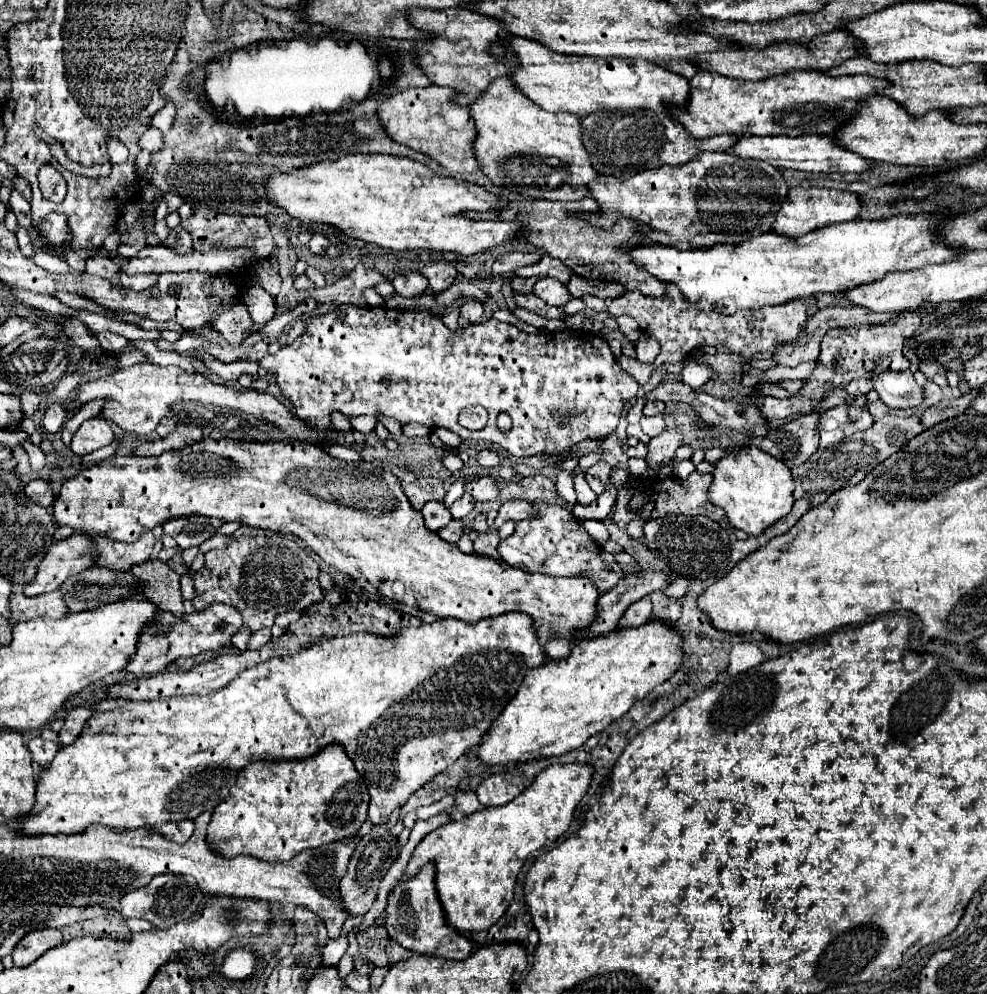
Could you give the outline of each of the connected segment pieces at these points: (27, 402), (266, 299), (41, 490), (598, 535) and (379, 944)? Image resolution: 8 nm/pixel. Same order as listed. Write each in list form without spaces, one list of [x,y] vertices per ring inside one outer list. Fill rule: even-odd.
[[[17,389],[17,391],[9,391],[9,393],[15,395],[15,397],[21,397],[21,411],[23,411],[27,417],[31,417],[31,415],[37,411],[39,401],[41,401],[39,393],[29,391],[29,389]]]
[[[249,283],[249,287],[243,293],[243,301],[245,301],[251,321],[253,321],[249,331],[263,329],[265,323],[275,317],[275,299],[263,287]]]
[[[33,479],[25,485],[25,495],[29,495],[29,499],[33,499],[33,503],[41,505],[41,507],[49,507],[53,503],[53,489],[51,483],[43,481],[43,479]]]
[[[587,519],[583,525],[585,525],[587,533],[589,533],[597,543],[601,543],[601,545],[603,545],[603,543],[609,539],[609,533],[607,533],[607,527],[605,527],[605,523],[603,523],[603,521]]]
[[[369,927],[369,931],[359,933],[359,951],[365,959],[369,959],[375,967],[387,967],[387,955],[385,955],[385,945],[387,945],[387,931],[383,927]]]

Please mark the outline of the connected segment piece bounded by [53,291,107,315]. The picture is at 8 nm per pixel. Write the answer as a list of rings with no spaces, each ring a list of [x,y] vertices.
[[[59,291],[59,293],[53,293],[53,297],[57,297],[61,303],[69,305],[69,307],[83,307],[87,311],[95,311],[95,313],[103,313],[107,315],[99,305],[95,305],[93,301],[85,299],[85,297],[79,297],[79,295],[73,295],[73,293],[67,293],[67,291]]]

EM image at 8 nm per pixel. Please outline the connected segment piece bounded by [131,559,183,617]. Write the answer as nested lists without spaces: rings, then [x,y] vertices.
[[[159,559],[145,561],[141,565],[133,565],[133,575],[141,575],[149,585],[145,587],[145,595],[149,601],[157,603],[159,609],[169,611],[177,617],[183,615],[183,597],[179,591],[179,575]]]

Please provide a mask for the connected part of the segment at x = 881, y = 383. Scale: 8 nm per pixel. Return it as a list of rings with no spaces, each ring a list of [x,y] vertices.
[[[911,371],[877,375],[877,379],[873,381],[873,387],[879,393],[881,401],[891,409],[919,407],[925,399],[923,387],[915,383]]]

